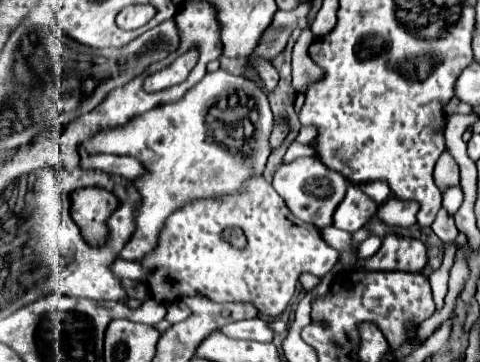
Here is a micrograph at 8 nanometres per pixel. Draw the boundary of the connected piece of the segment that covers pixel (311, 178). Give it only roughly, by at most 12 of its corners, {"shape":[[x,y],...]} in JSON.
{"shape":[[316,157],[282,163],[272,187],[298,219],[332,225],[348,181]]}

